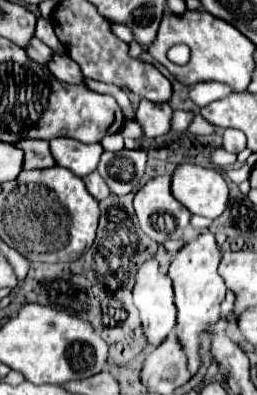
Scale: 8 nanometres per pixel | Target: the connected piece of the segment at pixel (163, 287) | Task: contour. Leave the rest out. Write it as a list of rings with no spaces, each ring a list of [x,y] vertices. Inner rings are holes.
[[[149,259],[139,267],[135,275],[133,301],[141,313],[145,337],[151,345],[159,345],[173,331],[177,309],[173,305],[171,279],[159,271],[155,259]]]

